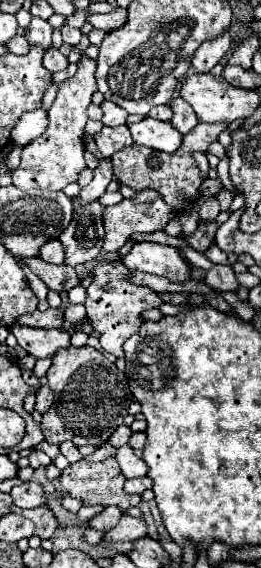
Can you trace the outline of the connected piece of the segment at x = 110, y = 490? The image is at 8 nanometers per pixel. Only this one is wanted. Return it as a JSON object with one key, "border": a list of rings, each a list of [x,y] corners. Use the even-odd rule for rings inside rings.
{"border":[[[107,457],[105,461],[99,461],[99,463],[81,459],[81,461],[69,465],[67,469],[63,469],[59,481],[61,481],[61,487],[63,487],[65,493],[83,501],[83,507],[93,507],[93,505],[111,507],[111,505],[115,505],[121,511],[127,511],[129,507],[141,503],[139,495],[129,495],[129,493],[123,491],[125,479],[123,479],[123,473],[119,471],[119,465],[117,465],[115,457]]]}

